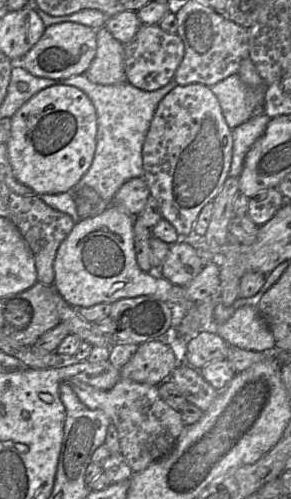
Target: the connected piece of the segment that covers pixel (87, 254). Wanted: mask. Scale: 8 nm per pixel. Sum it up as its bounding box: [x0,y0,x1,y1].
[54,204,194,312]

